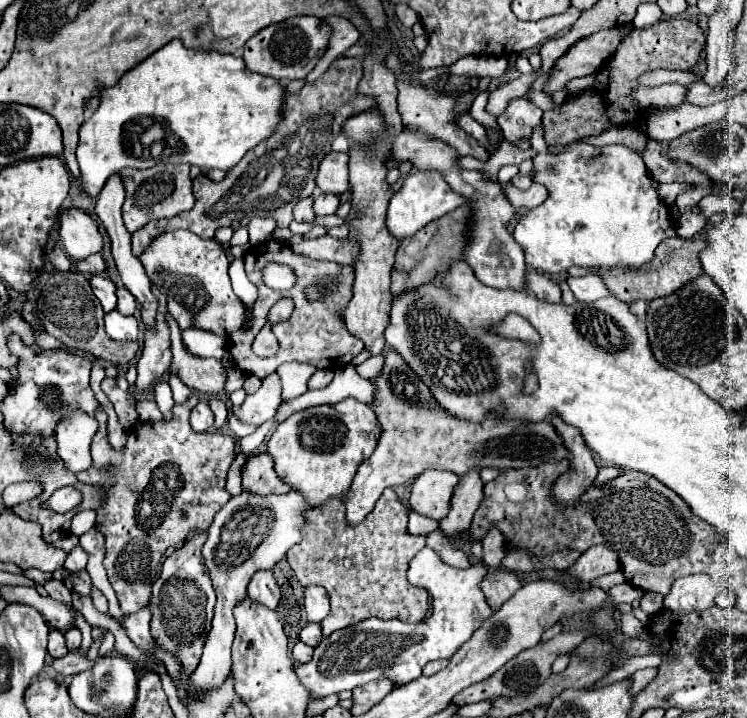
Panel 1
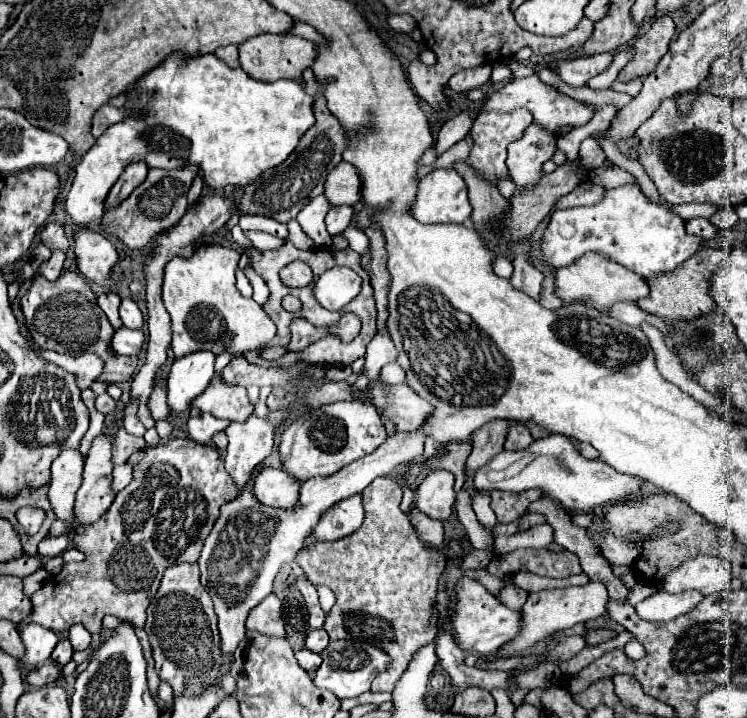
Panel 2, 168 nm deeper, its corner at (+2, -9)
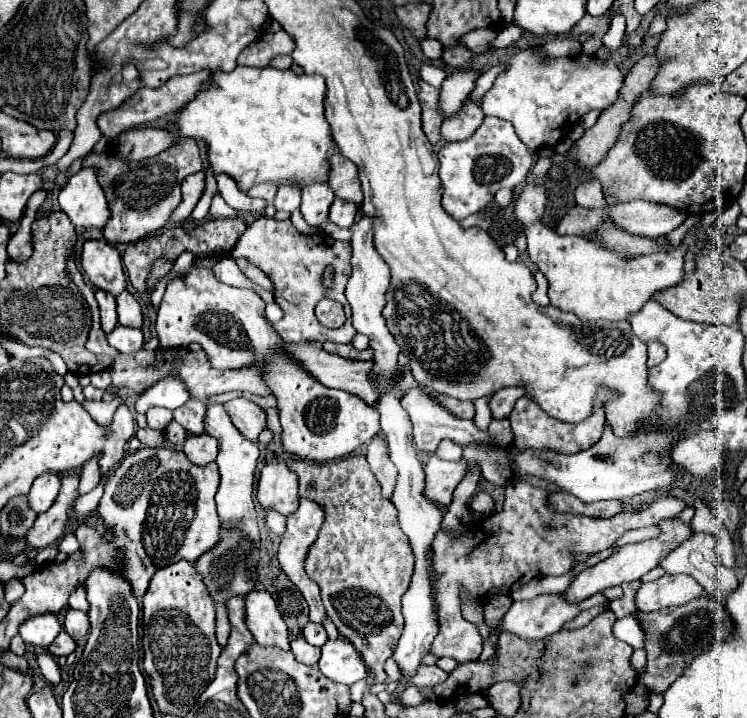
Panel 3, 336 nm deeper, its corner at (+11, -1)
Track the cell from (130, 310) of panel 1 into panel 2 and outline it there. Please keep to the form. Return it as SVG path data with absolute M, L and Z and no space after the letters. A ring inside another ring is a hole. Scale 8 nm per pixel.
M123 299L119 313L121 313L121 321L125 327L131 327L131 329L143 327L143 315L141 315L141 311L133 299Z

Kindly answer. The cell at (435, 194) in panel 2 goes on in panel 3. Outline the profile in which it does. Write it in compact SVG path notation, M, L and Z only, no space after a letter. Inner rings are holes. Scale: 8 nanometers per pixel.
M486 117L480 129L466 141L446 143L440 153L440 179L444 183L444 209L456 221L482 211L488 203L492 203L494 193L502 187L516 189L526 185L528 171L534 165L532 153L528 147L518 139L512 123Z

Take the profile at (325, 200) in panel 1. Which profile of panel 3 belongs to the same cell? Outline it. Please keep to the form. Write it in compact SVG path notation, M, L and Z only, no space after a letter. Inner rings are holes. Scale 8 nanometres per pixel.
M336 199L330 207L330 215L328 219L332 223L336 223L338 227L352 227L352 223L356 221L356 215L358 215L358 205L356 203L350 203L350 201L344 201L344 199Z

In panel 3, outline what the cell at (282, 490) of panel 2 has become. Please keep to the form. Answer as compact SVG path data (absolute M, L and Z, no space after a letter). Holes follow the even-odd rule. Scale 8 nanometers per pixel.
M270 463L260 473L256 497L264 509L290 515L300 503L298 479L286 463Z

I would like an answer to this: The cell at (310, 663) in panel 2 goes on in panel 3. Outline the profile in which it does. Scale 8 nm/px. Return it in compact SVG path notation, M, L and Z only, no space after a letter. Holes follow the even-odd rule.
M304 637L294 639L294 641L290 643L290 647L292 647L294 657L296 657L300 663L304 663L304 665L316 665L318 659L320 659L320 647L310 645Z

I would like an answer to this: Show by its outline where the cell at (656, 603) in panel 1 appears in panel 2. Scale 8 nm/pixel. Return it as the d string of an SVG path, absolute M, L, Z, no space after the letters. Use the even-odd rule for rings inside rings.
M657 591L645 601L635 605L635 611L645 621L671 621L685 611L691 611L703 595L699 591L683 591L681 595L669 595L665 591Z

